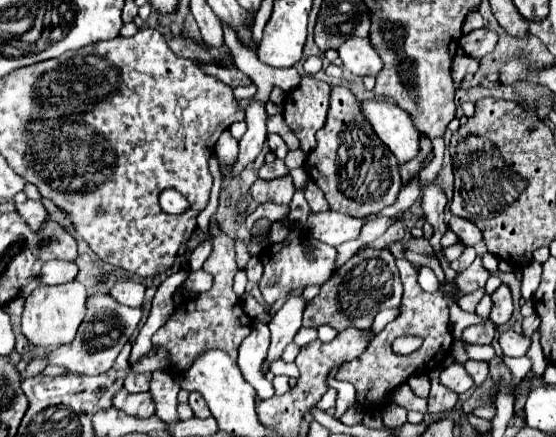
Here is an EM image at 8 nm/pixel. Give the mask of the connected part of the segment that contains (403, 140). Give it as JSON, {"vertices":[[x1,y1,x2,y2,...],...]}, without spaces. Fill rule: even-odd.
{"vertices":[[369,99,361,103,365,117,373,125,379,139,391,149,399,163,415,159,421,151,421,133,411,121,411,115,387,101]]}

